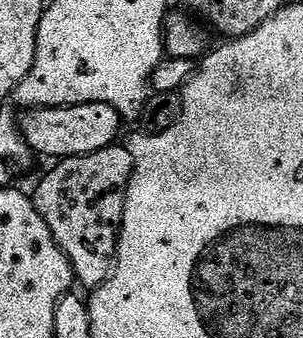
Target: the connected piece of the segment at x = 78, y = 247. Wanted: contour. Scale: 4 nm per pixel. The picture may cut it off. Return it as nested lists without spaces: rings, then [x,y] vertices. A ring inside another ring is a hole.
[[[113,144],[86,156],[59,159],[53,166],[56,167],[37,184],[36,191],[31,191],[32,203],[38,208],[38,216],[46,220],[46,228],[50,228],[58,248],[62,248],[70,260],[75,281],[87,288],[98,287],[112,275],[116,266],[116,249],[126,208],[126,192],[132,179],[132,157],[127,145]]]

